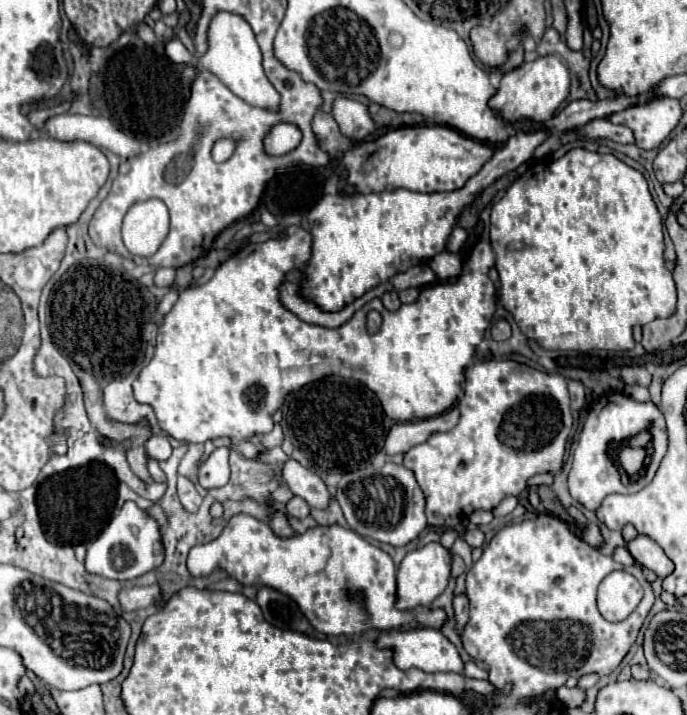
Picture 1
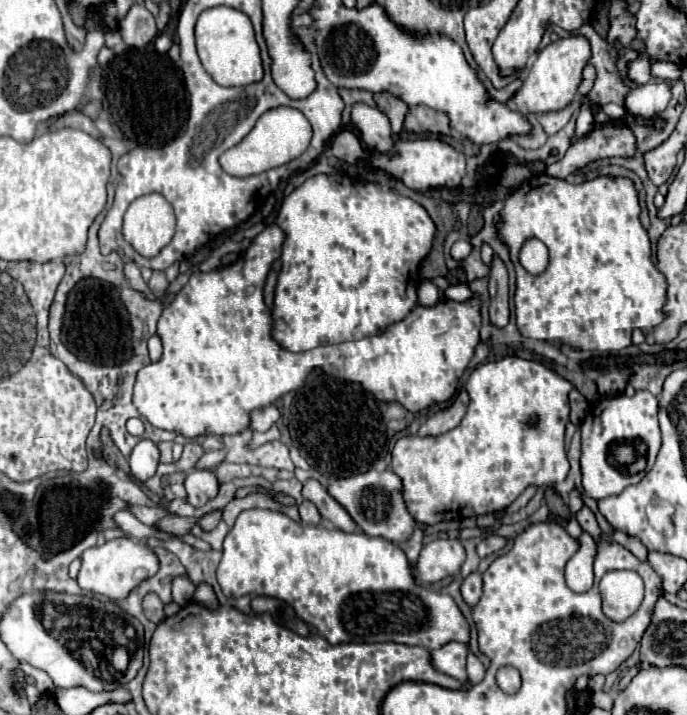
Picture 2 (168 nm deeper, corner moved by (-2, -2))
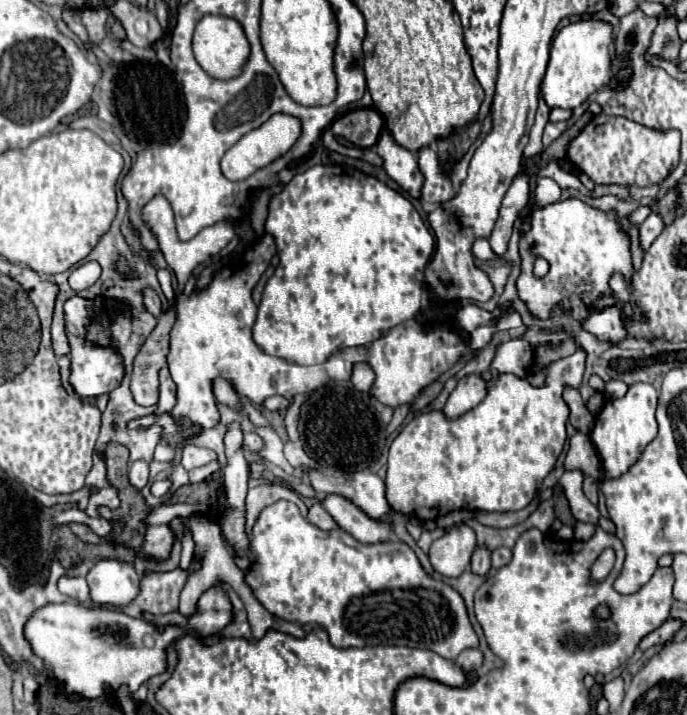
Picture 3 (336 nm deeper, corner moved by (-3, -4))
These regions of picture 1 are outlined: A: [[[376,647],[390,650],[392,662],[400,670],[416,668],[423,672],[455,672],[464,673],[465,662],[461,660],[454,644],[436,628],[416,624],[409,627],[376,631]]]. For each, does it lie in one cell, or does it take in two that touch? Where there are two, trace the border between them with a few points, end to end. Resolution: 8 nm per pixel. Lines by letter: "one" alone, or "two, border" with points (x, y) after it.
A: one

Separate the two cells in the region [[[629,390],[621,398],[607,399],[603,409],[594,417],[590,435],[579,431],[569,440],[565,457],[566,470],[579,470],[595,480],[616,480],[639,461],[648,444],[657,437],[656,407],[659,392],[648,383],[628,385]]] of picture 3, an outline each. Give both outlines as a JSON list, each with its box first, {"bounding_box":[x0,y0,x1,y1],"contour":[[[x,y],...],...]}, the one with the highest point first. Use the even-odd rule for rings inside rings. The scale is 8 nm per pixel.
[{"bounding_box":[590,383,659,480],"contour":[[[648,383],[628,385],[628,388],[623,397],[607,399],[603,409],[594,417],[590,437],[600,457],[602,480],[616,480],[629,472],[639,461],[644,449],[657,437],[656,407],[659,392]]]},{"bounding_box":[564,431,602,480],"contour":[[[579,431],[569,440],[569,451],[564,461],[566,470],[579,470],[584,476],[602,480],[600,457],[590,435]]]}]

